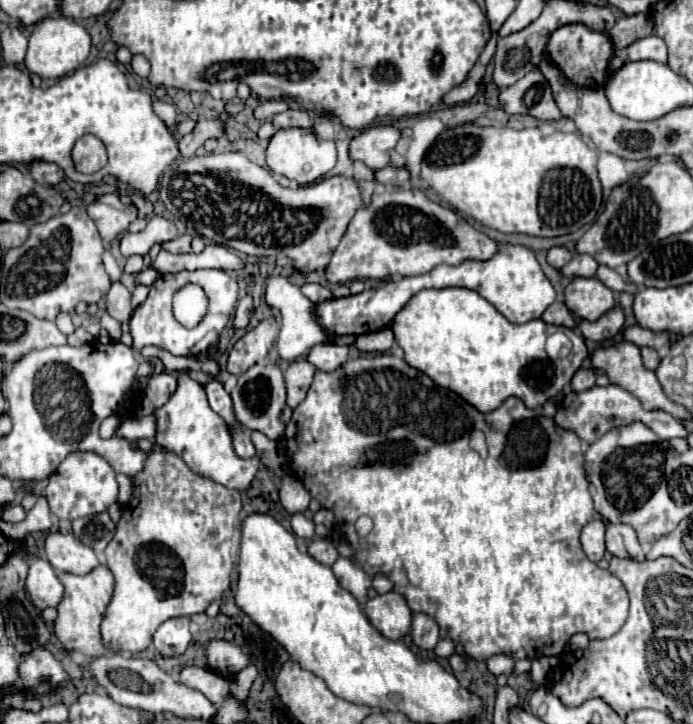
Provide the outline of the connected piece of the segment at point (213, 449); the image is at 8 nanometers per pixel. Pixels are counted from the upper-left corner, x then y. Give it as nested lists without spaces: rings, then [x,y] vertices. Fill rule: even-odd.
[[[185,373],[179,375],[177,391],[161,409],[155,411],[155,419],[157,419],[155,443],[163,445],[167,451],[173,451],[173,453],[181,451],[179,453],[181,459],[187,463],[191,471],[205,475],[207,479],[213,479],[215,483],[221,483],[229,489],[239,489],[239,491],[245,491],[255,479],[261,467],[261,459],[237,457],[227,423],[210,408],[203,385],[193,381],[189,375]],[[161,435],[163,439],[159,441]]]

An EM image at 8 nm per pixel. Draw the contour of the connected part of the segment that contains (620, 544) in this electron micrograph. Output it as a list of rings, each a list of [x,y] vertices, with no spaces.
[[[609,523],[607,525],[607,535],[605,535],[605,545],[607,551],[613,553],[615,557],[621,559],[635,559],[635,561],[643,561],[645,553],[643,547],[637,541],[635,529],[631,525],[623,525],[623,523]]]

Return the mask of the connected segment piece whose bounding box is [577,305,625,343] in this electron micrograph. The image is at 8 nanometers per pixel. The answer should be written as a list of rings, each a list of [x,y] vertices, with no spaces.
[[[619,305],[605,313],[601,319],[597,321],[581,321],[577,325],[579,333],[589,339],[589,341],[595,341],[595,343],[603,343],[603,341],[609,341],[613,339],[615,335],[619,335],[623,331],[623,323],[625,323],[625,317],[623,317],[623,311],[619,309]]]

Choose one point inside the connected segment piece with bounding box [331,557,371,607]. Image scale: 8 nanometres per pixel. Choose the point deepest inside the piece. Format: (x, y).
(356, 581)

